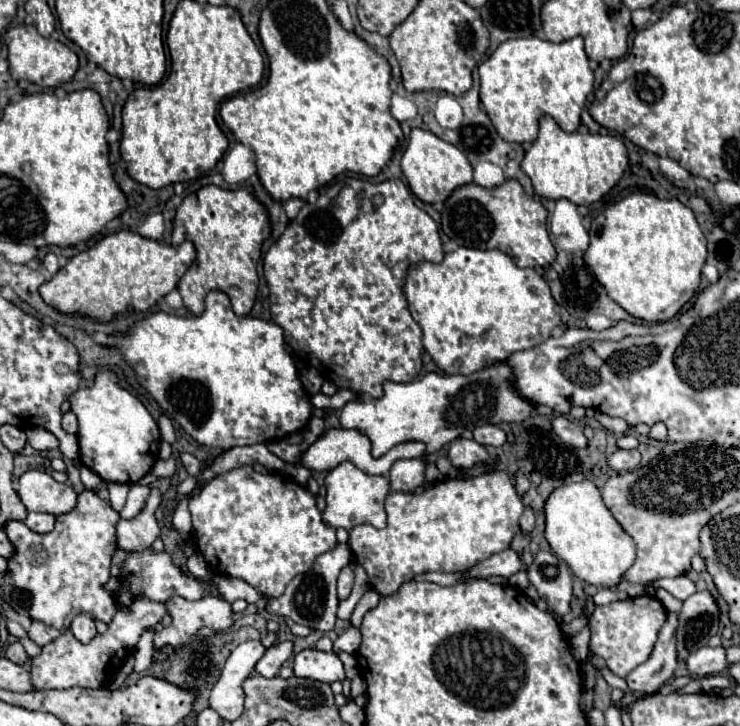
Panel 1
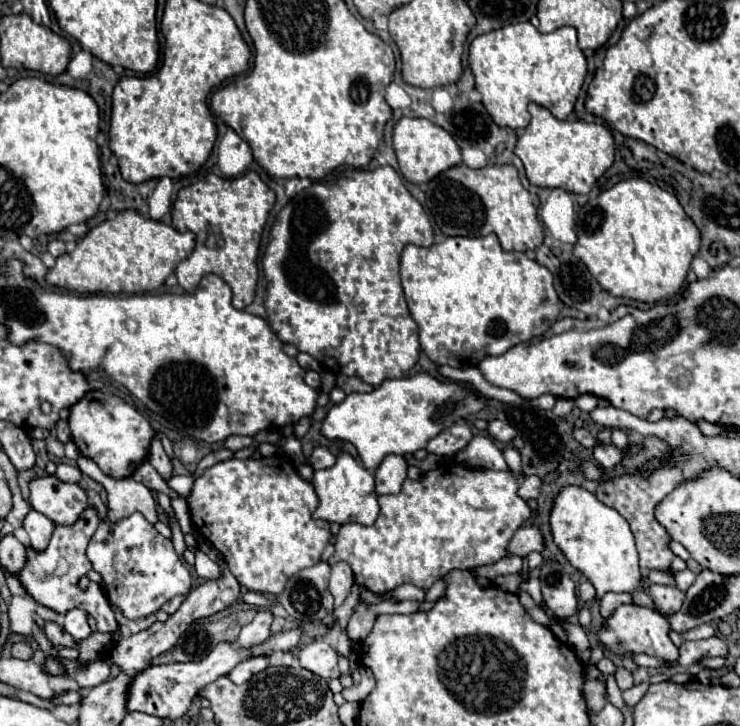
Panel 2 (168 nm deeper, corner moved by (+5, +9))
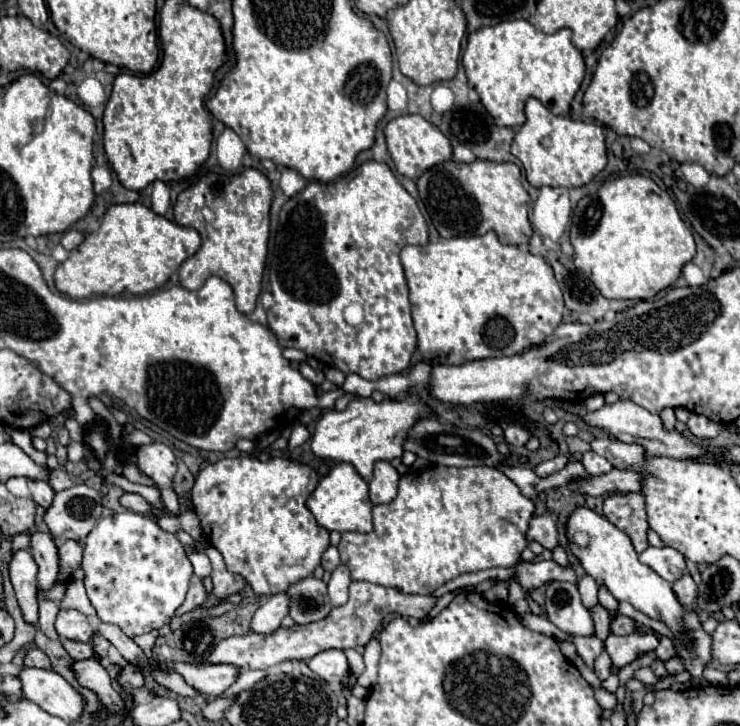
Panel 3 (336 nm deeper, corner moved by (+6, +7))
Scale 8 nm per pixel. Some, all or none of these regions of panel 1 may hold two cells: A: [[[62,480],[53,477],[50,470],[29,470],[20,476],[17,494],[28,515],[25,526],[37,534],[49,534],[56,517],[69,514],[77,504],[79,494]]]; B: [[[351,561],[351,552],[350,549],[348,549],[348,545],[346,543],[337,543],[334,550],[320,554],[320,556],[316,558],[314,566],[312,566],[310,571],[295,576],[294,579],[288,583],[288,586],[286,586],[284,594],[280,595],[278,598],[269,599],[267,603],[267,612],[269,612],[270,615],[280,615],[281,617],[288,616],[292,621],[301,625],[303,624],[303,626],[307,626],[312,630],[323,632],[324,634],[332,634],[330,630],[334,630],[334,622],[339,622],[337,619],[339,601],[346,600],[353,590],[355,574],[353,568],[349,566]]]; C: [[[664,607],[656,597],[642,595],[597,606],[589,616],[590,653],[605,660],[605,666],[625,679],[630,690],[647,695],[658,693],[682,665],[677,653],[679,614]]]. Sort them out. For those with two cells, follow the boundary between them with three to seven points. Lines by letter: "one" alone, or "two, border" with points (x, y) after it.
A: two, border (28, 511), (42, 511), (51, 513), (55, 517)
B: two, border (348, 565), (339, 572), (336, 579), (336, 597), (339, 600)
C: two, border (667, 611), (665, 621), (657, 633), (651, 653), (625, 678)

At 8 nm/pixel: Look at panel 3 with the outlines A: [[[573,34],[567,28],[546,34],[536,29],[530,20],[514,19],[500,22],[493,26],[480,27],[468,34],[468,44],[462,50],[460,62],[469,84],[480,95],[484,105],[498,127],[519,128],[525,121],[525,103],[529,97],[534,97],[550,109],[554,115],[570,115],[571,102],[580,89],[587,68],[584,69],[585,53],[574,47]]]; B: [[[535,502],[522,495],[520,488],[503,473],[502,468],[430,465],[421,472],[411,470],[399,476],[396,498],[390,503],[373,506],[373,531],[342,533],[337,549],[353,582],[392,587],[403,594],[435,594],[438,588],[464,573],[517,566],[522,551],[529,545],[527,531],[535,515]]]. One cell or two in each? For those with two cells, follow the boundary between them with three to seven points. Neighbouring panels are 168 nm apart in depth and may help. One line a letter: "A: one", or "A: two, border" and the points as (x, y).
A: one
B: one

